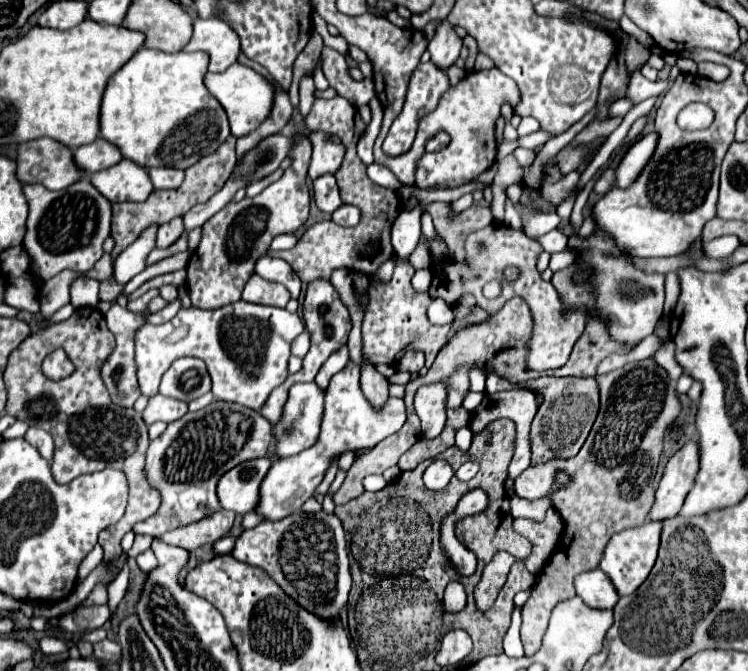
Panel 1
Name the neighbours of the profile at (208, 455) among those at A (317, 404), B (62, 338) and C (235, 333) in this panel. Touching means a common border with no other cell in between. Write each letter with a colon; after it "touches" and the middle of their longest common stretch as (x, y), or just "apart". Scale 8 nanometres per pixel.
A: touches (272, 433)
B: touches (151, 486)
C: touches (237, 403)

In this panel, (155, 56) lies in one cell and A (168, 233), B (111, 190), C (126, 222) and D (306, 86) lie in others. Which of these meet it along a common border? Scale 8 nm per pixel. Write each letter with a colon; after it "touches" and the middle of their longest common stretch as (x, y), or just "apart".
A: apart
B: touches (136, 163)
C: touches (208, 154)
D: apart

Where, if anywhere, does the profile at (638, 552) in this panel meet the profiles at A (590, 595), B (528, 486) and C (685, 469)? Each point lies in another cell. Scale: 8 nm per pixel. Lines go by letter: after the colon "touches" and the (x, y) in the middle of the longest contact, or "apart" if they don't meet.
A: touches (611, 581)
B: touches (613, 535)
C: touches (654, 520)

